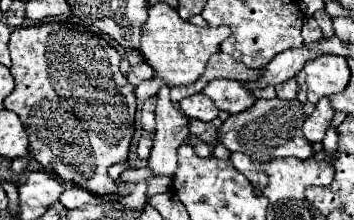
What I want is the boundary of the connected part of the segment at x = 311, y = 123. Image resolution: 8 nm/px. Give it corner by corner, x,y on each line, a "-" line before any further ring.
320,99
316,103
314,113
302,125
306,139
312,141
312,143
320,143
324,139
324,135
326,135
326,129
332,123
332,117
334,117
334,109
330,107
330,101
328,99

